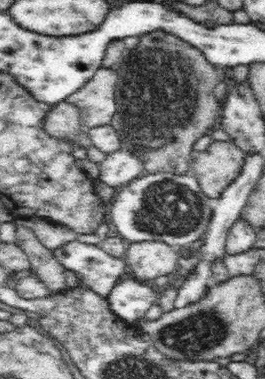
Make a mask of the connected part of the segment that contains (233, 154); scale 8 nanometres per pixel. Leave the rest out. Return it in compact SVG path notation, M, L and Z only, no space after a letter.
M213 140L204 151L193 153L189 173L198 180L202 193L214 202L226 187L238 177L243 163L244 152L233 141Z

